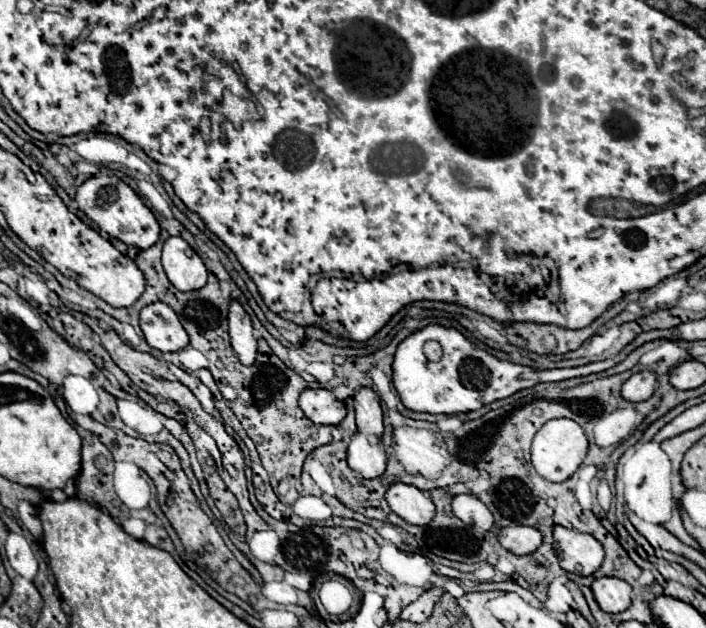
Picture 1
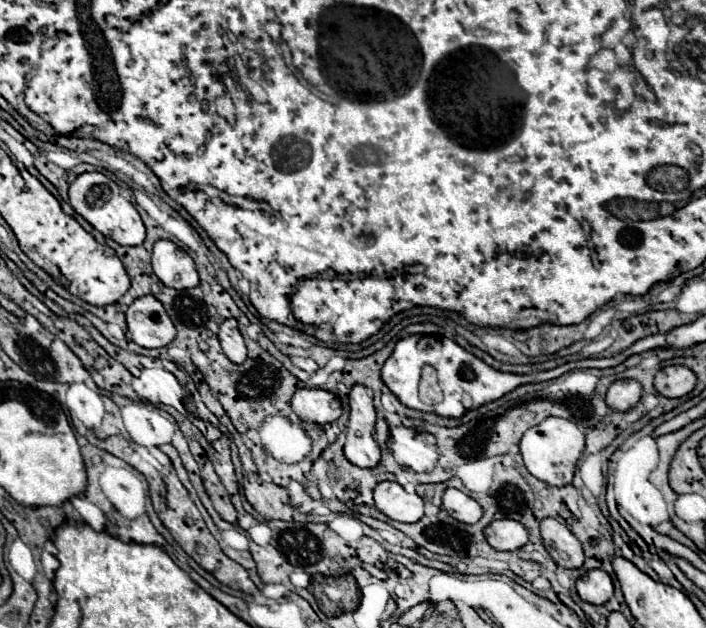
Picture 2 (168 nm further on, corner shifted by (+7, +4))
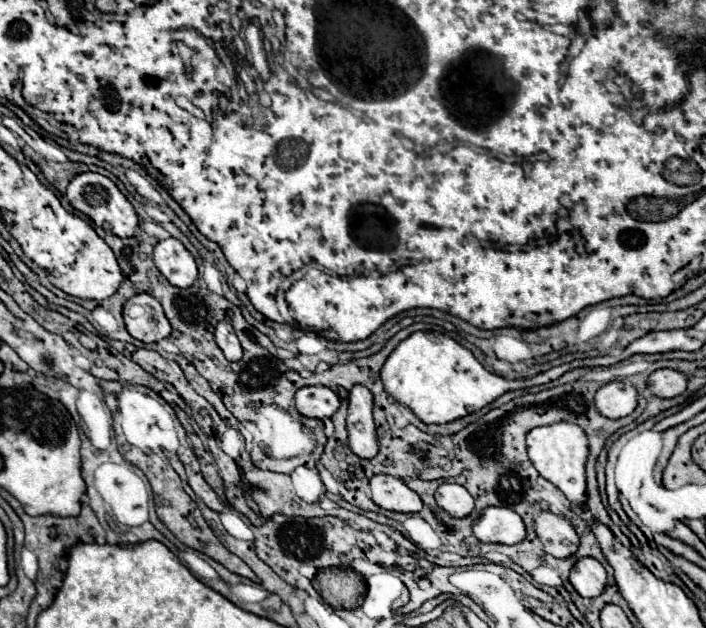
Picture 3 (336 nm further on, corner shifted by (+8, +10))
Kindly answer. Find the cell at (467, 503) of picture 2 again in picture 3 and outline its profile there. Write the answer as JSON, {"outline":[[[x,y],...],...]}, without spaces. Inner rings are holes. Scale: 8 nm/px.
{"outline":[[[444,482],[436,490],[436,502],[454,518],[464,518],[474,510],[472,494],[456,482]]]}

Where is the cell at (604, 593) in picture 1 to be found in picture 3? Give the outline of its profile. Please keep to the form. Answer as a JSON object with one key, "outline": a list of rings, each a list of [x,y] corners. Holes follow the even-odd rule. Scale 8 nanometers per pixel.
{"outline":[[[580,558],[570,570],[570,584],[584,598],[600,596],[606,588],[606,570],[594,558]]]}

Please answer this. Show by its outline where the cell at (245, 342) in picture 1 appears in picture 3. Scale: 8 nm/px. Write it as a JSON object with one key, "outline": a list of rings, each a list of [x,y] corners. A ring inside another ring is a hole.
{"outline":[[[220,322],[216,326],[214,336],[216,336],[216,344],[220,346],[220,350],[224,352],[224,356],[228,360],[234,362],[234,360],[242,358],[242,346],[240,346],[240,340],[238,340],[238,336],[236,336],[230,322]]]}

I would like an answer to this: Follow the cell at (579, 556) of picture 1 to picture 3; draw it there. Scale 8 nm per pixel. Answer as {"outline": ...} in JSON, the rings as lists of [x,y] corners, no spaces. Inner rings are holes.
{"outline":[[[538,512],[534,518],[536,536],[544,544],[544,550],[554,558],[570,558],[578,550],[578,534],[564,516],[552,512]]]}

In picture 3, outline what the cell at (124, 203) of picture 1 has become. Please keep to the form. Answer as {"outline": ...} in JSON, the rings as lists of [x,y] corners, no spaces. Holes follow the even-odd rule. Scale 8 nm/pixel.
{"outline":[[[82,172],[78,176],[72,178],[72,182],[68,184],[68,192],[66,192],[70,204],[80,210],[82,214],[86,214],[96,226],[106,230],[106,224],[110,226],[112,234],[120,236],[120,238],[132,238],[138,230],[138,214],[134,210],[134,206],[126,200],[126,196],[120,192],[120,188],[106,176],[96,174],[96,172]]]}

